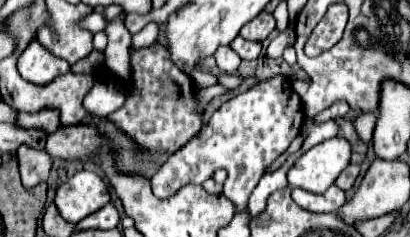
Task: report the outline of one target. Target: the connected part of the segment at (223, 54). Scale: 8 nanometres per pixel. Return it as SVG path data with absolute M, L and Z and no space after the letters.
M220 47L216 51L214 59L216 59L216 65L222 73L236 73L240 67L240 61L242 61L232 47Z

